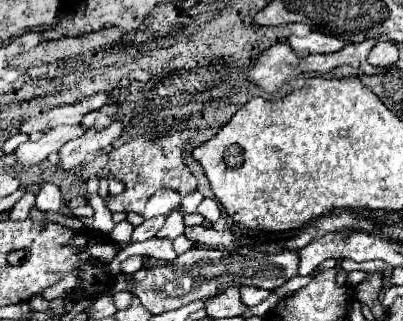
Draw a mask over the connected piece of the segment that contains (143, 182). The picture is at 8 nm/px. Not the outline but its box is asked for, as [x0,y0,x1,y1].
[108,122,200,212]

